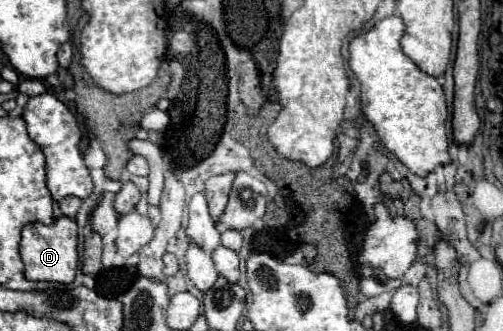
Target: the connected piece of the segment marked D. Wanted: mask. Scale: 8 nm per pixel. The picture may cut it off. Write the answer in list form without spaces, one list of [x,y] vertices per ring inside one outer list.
[[[57,217],[51,225],[31,223],[21,229],[19,255],[25,265],[25,277],[31,281],[71,283],[77,271],[77,225],[71,217]]]

